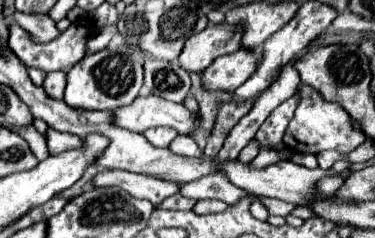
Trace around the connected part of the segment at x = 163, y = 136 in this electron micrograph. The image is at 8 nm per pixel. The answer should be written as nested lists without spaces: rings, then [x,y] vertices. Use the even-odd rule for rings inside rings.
[[[152,127],[152,129],[144,131],[144,137],[146,137],[152,145],[156,145],[156,147],[168,147],[170,141],[172,141],[174,137],[178,137],[178,133],[176,133],[174,129],[170,129],[170,127]]]

